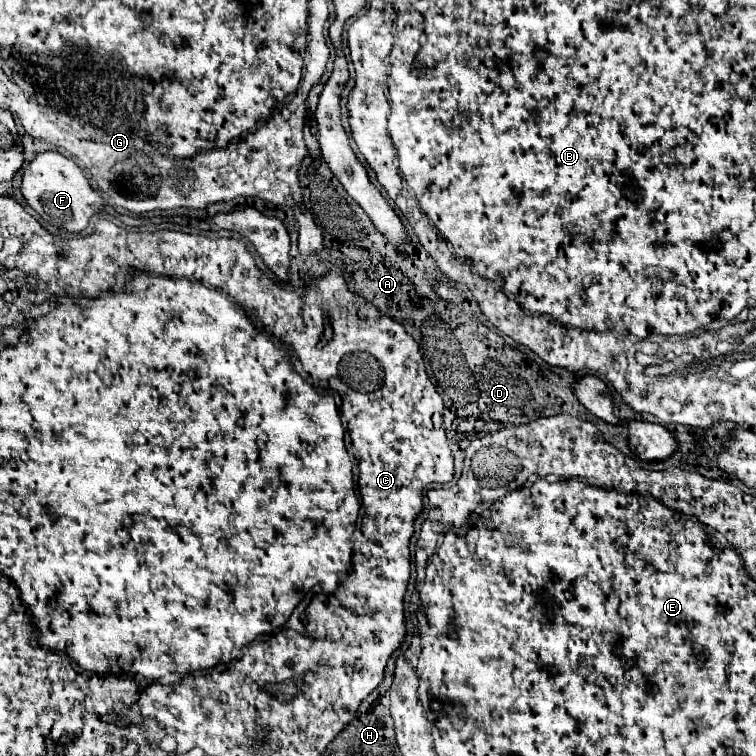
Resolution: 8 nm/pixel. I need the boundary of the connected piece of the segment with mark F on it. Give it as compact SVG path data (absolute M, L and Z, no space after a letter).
M41 152L29 162L23 172L21 194L45 222L65 226L69 232L81 232L89 224L91 216L103 208L103 198L91 188L81 168L59 152Z

